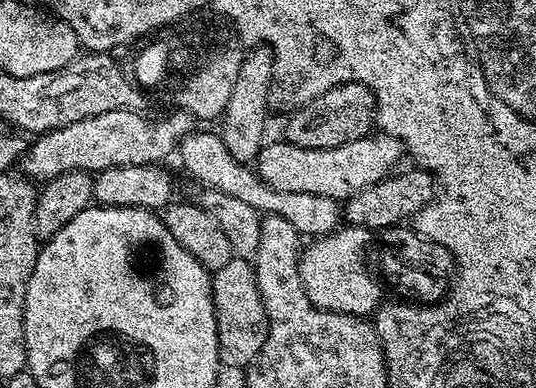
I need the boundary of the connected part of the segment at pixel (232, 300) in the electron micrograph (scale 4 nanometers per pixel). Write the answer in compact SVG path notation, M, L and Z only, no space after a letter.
M234 258L227 262L227 266L223 266L223 270L212 273L211 279L219 358L226 369L244 370L253 363L259 350L263 350L263 342L267 342L269 329L267 310L263 310L255 270L250 261Z

